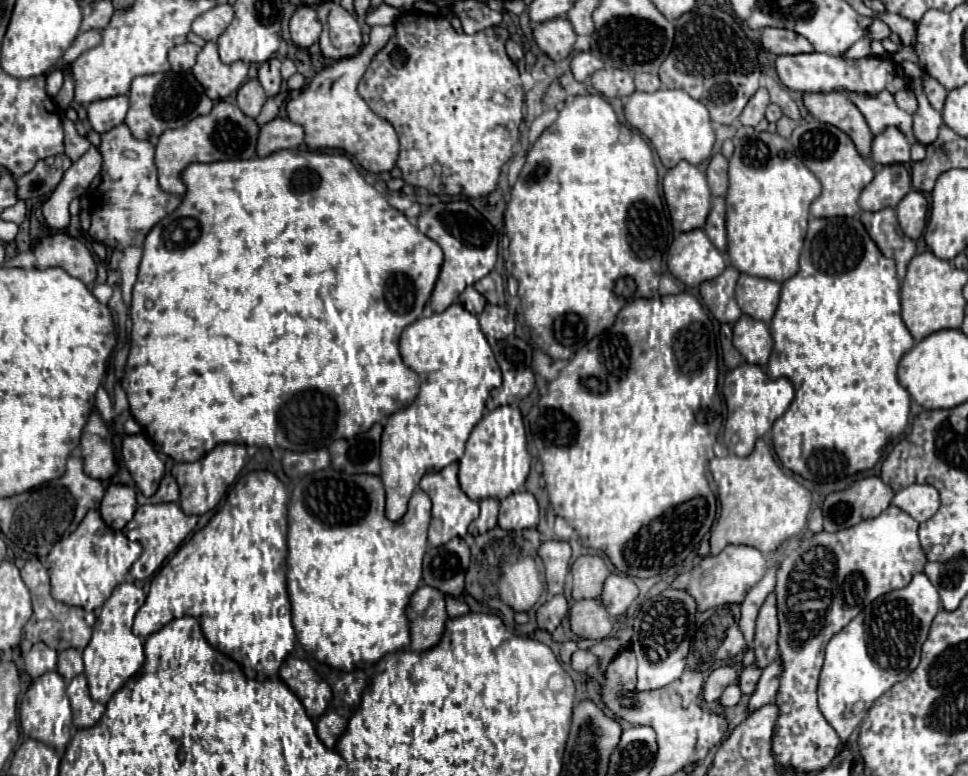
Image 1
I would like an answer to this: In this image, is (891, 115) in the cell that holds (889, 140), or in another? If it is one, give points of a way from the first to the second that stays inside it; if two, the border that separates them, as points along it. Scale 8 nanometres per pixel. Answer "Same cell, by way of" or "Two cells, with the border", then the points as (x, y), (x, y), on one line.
Two cells, with the border (875, 136), (881, 135), (888, 127), (897, 127), (900, 131), (902, 131), (902, 133), (906, 136), (906, 139), (908, 139), (908, 141), (911, 144)

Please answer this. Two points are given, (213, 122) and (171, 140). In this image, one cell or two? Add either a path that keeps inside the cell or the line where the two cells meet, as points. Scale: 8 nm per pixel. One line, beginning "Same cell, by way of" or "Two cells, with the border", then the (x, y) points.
Same cell, by way of (193, 126)

